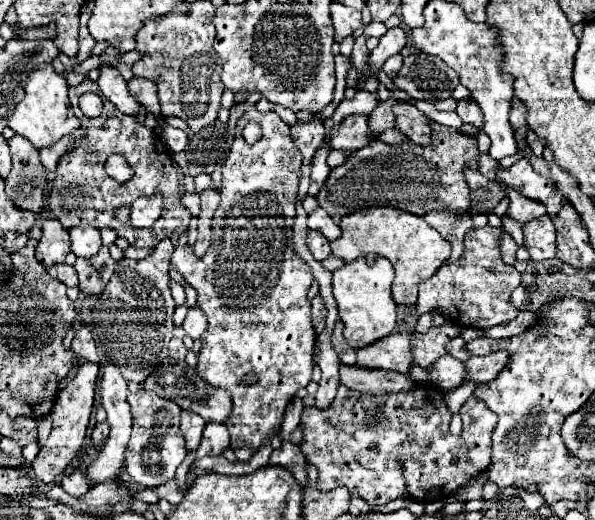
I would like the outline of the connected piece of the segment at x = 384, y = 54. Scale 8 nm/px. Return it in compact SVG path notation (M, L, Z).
M400 26L390 28L390 30L380 38L380 44L370 52L368 64L370 64L372 72L376 74L376 72L382 68L384 60L390 58L392 54L398 54L404 46L406 46L406 34L404 34L404 30L402 30Z

